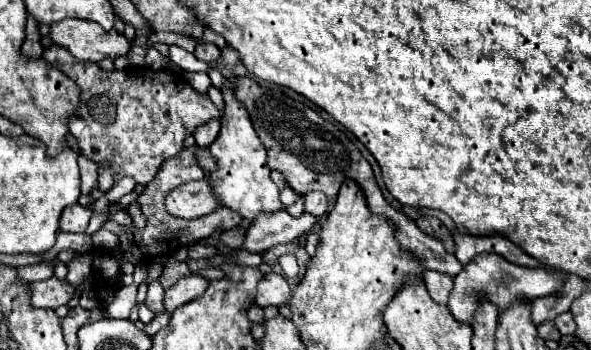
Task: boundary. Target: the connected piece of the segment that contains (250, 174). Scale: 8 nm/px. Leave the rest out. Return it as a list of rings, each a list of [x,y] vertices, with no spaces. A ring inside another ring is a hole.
[[[231,77],[231,79],[225,79],[221,85],[221,93],[225,99],[225,109],[223,109],[223,117],[221,117],[221,131],[219,131],[217,141],[213,141],[213,145],[209,147],[211,155],[219,163],[219,169],[209,173],[209,177],[211,177],[213,191],[217,193],[219,201],[225,207],[237,211],[241,217],[247,217],[249,221],[255,221],[257,215],[279,211],[283,205],[279,201],[279,189],[269,177],[265,147],[251,125],[251,119],[249,119],[245,105],[241,105],[241,101],[237,101],[233,95],[235,83],[237,83],[237,79]]]

